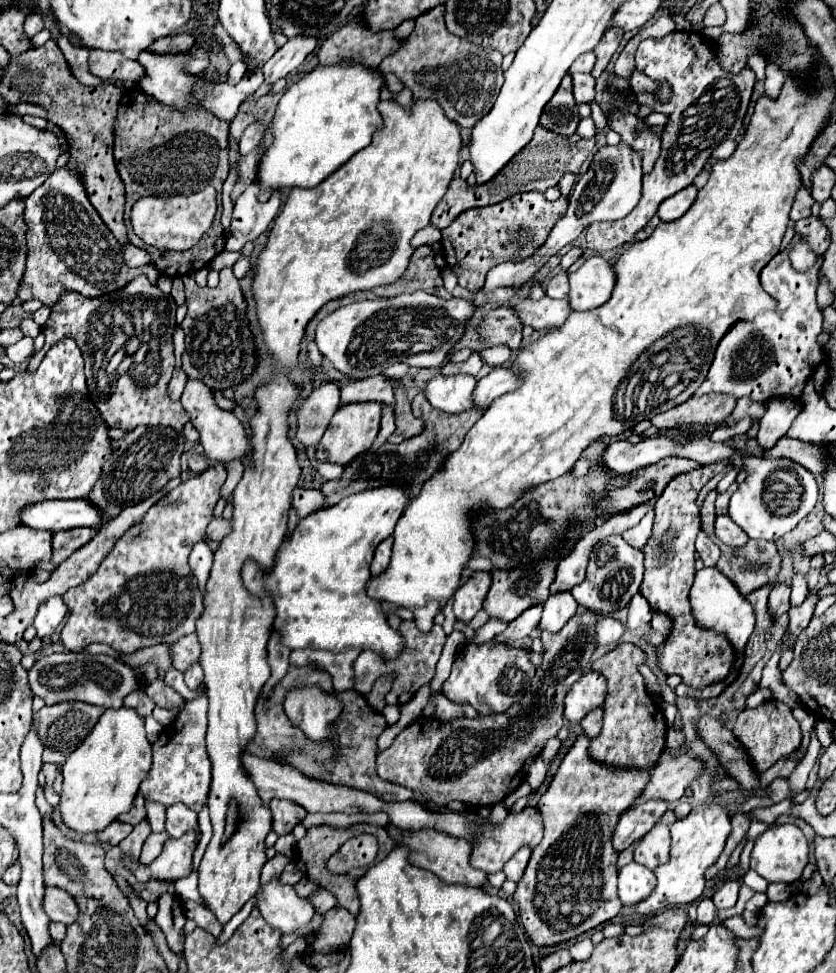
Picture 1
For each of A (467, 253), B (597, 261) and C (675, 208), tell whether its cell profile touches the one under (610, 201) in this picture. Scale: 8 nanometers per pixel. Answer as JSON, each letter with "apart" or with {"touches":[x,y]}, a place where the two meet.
{"A":{"touches":[530,253]},"B":"apart","C":"apart"}

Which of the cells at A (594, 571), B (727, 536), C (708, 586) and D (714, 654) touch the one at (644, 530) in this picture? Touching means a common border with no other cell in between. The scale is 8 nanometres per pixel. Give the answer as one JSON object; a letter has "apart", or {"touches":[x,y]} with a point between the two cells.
{"A":{"touches":[632,545]},"B":"apart","C":"apart","D":{"touches":[652,528]}}

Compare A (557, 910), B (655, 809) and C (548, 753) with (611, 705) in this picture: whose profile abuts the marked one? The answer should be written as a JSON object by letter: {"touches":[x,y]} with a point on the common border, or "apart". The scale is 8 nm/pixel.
{"A":{"touches":[613,764]},"B":"apart","C":"apart"}

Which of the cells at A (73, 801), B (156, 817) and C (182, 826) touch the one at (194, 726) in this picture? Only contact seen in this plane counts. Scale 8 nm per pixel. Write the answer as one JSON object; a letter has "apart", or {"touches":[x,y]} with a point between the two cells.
{"A":{"touches":[149,770]},"B":{"touches":[157,803]},"C":{"touches":[184,804]}}

